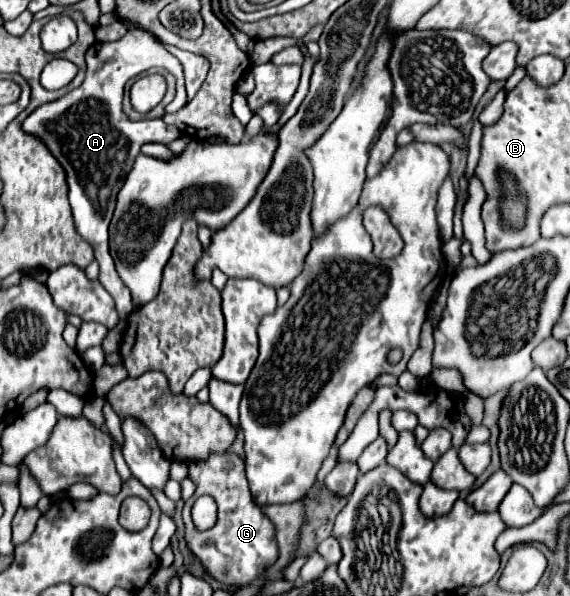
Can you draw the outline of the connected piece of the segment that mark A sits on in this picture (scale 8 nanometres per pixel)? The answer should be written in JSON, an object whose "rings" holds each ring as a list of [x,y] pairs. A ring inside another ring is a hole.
{"rings":[[[130,29],[124,39],[112,43],[96,41],[86,51],[86,77],[82,85],[60,97],[58,101],[38,107],[24,121],[24,131],[40,137],[66,171],[74,227],[82,235],[82,239],[92,245],[94,259],[100,265],[98,281],[114,297],[120,319],[127,319],[134,307],[130,290],[118,277],[114,261],[108,253],[108,225],[114,213],[116,195],[124,185],[124,179],[132,169],[134,159],[140,155],[140,147],[144,143],[168,143],[180,137],[180,131],[174,125],[166,125],[164,121],[130,121],[122,111],[122,95],[126,81],[150,67],[164,67],[176,77],[176,95],[174,101],[166,107],[184,107],[186,89],[180,61],[164,47],[160,47],[152,39],[152,35]]]}

